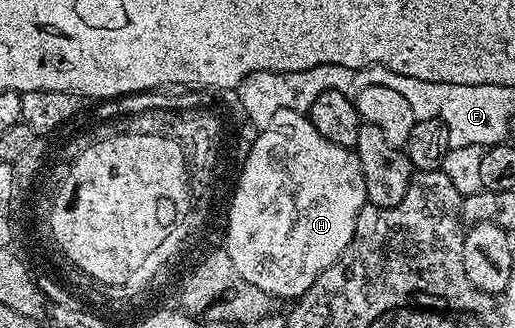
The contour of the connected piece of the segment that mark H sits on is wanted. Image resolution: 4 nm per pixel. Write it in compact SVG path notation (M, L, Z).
M280 109L268 125L273 128L273 161L257 161L257 183L249 185L241 181L229 225L225 227L223 247L231 255L231 263L235 263L235 271L247 283L259 287L259 291L267 291L274 299L296 299L313 286L315 279L351 243L355 219L367 203L363 171L356 152L323 139L305 113Z

